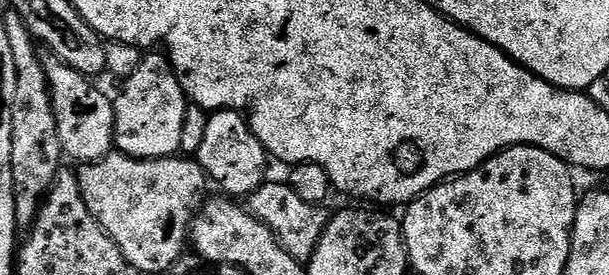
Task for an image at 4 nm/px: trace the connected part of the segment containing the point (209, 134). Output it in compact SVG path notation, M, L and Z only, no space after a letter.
M221 109L209 116L209 127L205 127L205 139L201 143L197 160L212 182L220 185L222 192L231 199L246 199L257 187L268 180L266 147L251 130L251 122L238 109Z

